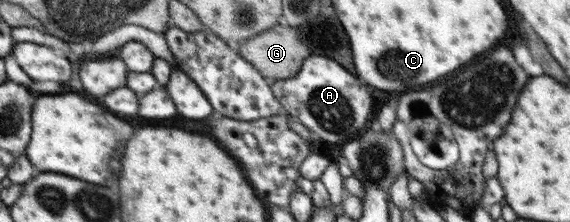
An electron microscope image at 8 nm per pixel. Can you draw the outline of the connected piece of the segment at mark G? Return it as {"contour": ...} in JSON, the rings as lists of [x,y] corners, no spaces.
{"contour":[[[272,27],[239,44],[240,55],[269,81],[296,76],[310,55],[294,27]]]}

